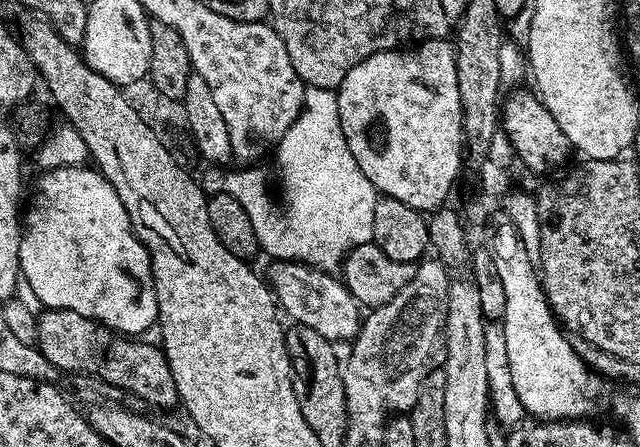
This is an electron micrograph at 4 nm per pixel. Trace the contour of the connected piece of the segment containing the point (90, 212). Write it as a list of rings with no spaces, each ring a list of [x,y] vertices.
[[[90,165],[51,167],[41,174],[34,204],[24,215],[20,241],[19,269],[25,285],[30,286],[31,293],[42,302],[43,308],[76,309],[76,313],[95,319],[111,332],[138,337],[143,334],[141,331],[153,328],[158,317],[158,302],[150,255],[136,237],[124,201],[120,201],[116,189],[112,189],[101,171]]]

